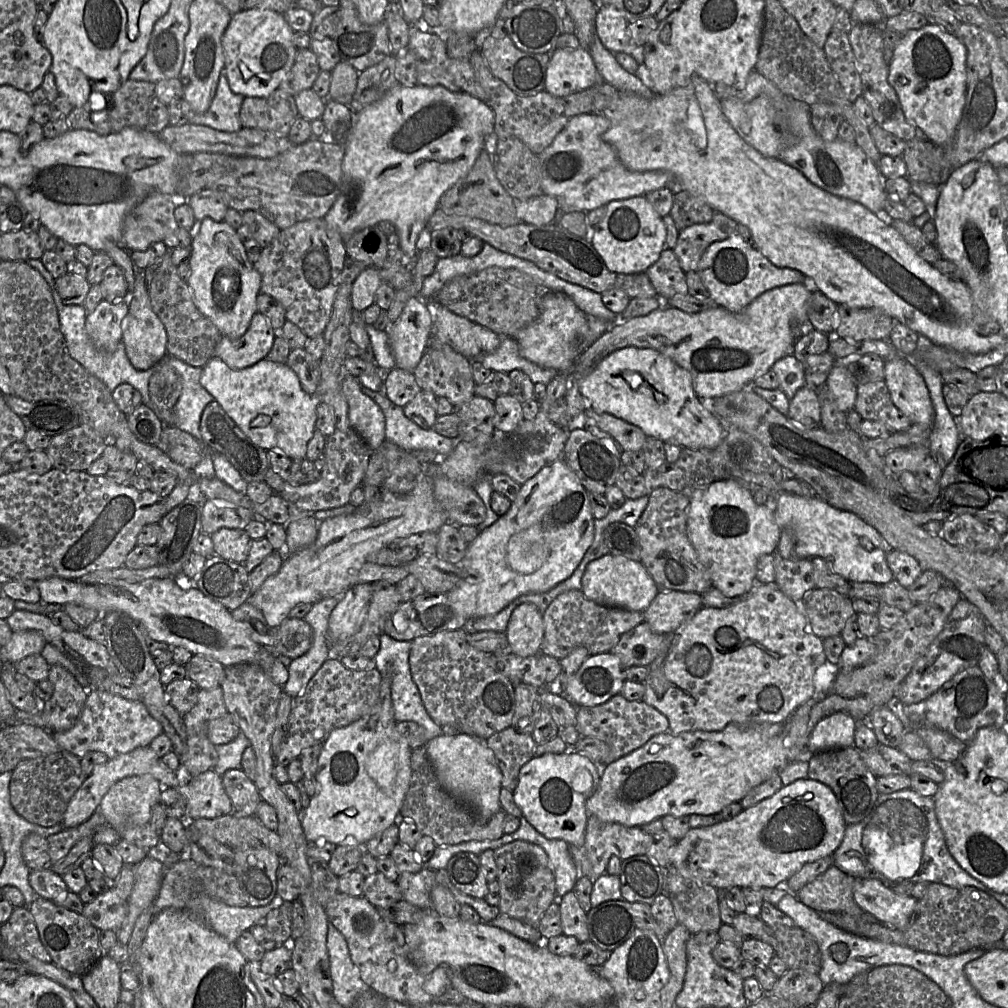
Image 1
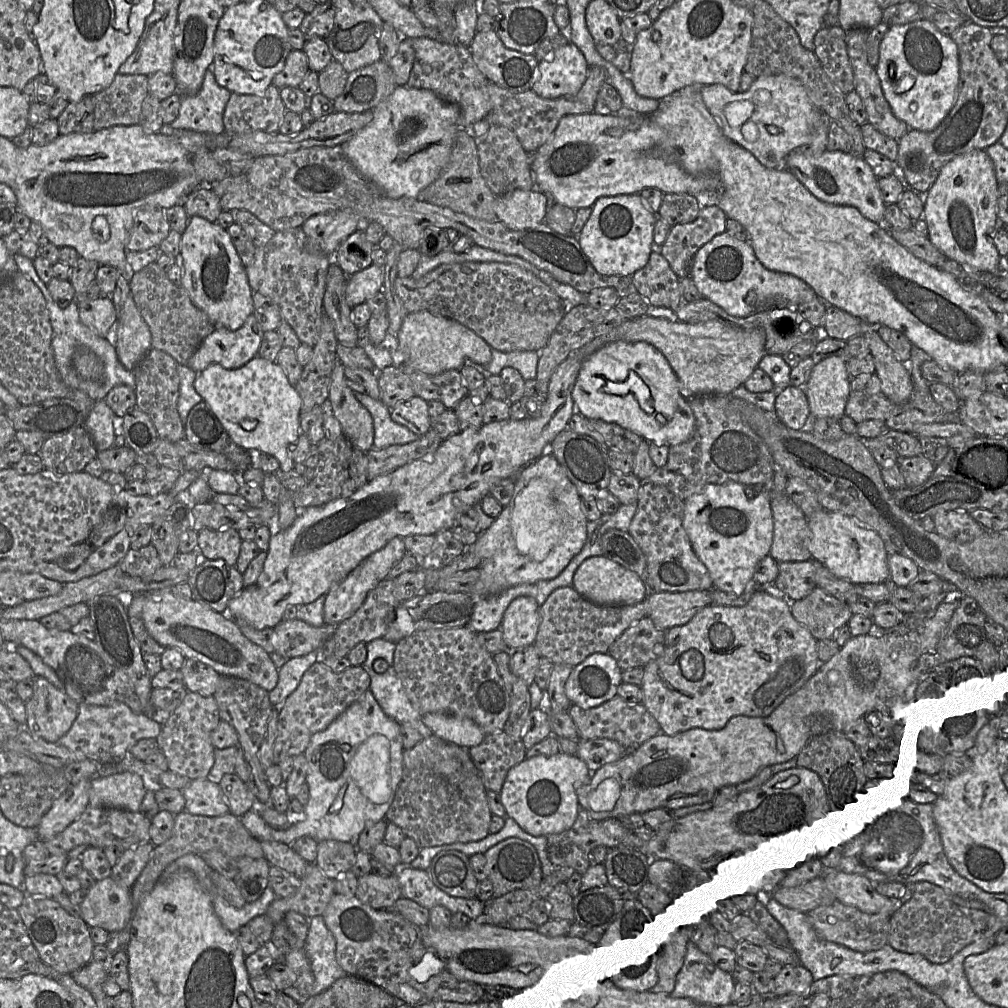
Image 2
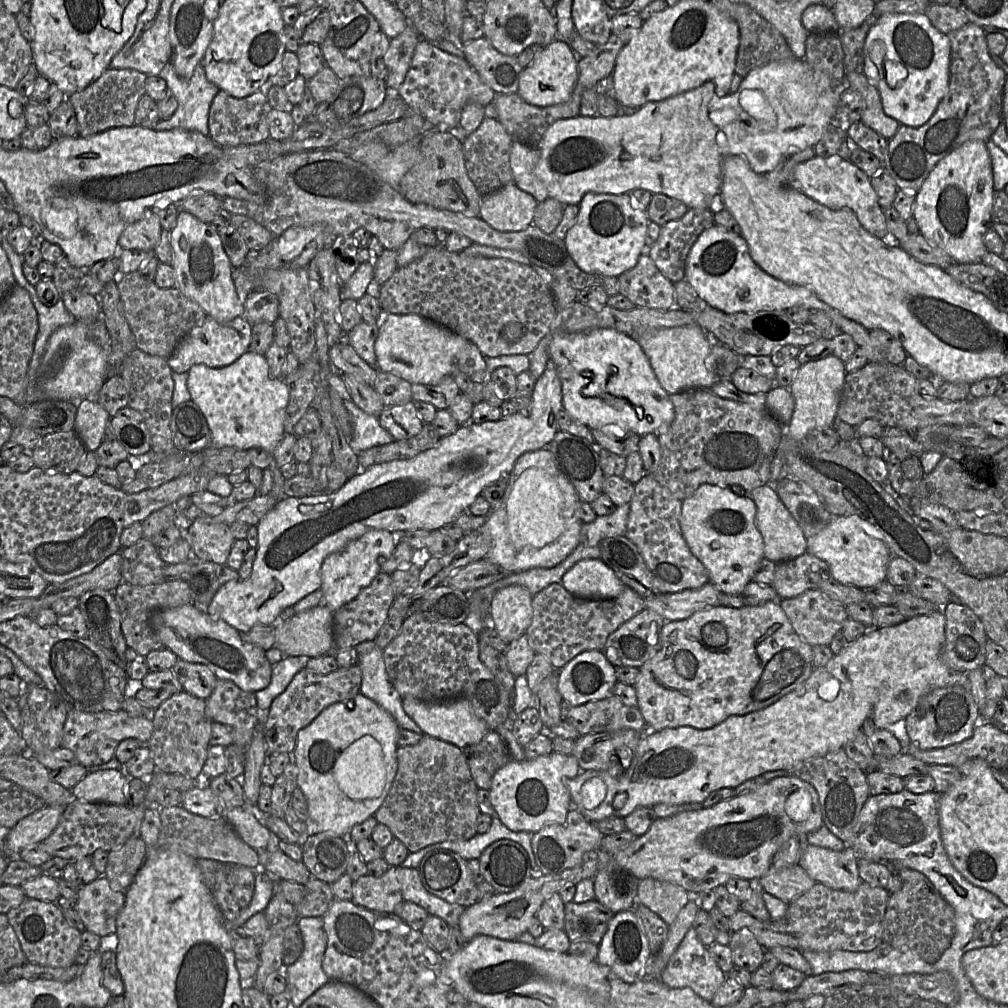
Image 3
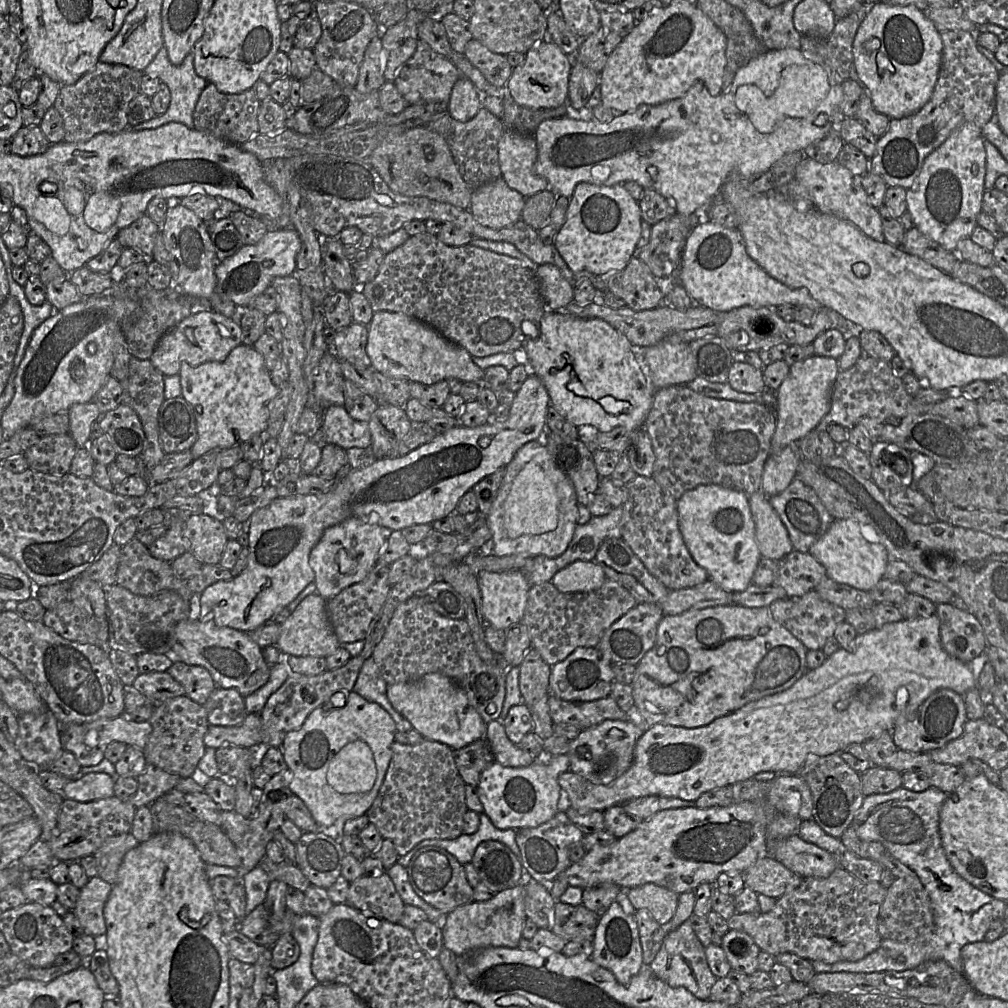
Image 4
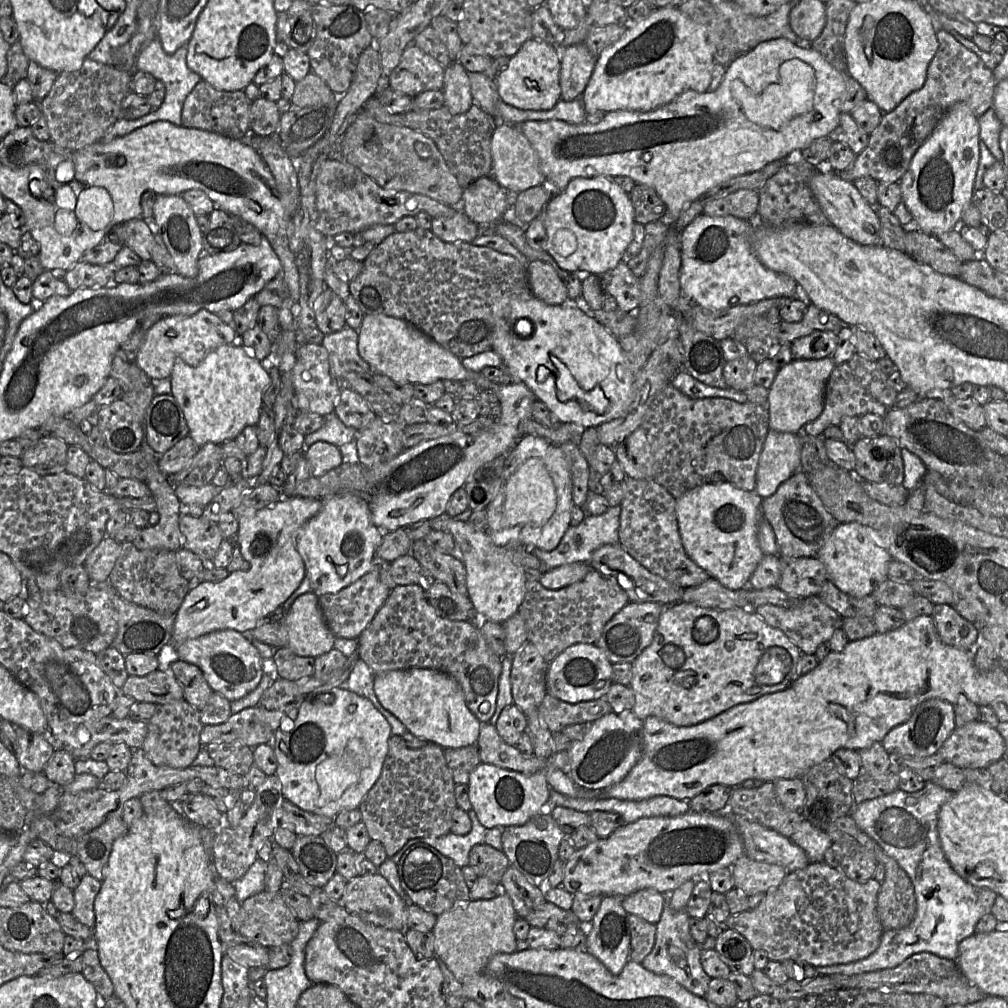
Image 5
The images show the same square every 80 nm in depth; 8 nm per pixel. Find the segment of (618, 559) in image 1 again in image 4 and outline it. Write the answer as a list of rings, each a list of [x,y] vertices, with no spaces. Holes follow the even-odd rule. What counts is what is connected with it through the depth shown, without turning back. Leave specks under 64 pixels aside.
[[[575,561],[558,571],[551,583],[562,593],[590,592],[606,581],[602,567],[594,561]]]

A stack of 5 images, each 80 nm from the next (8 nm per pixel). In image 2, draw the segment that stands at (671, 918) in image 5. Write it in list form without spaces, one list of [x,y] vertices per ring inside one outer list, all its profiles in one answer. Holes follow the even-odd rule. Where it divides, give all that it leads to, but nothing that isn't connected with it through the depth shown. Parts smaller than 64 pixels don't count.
[[[693,935],[687,944],[683,965],[677,974],[675,987],[670,995],[675,998],[690,998],[703,1007],[716,1007],[732,1003],[731,994],[734,986],[735,980],[732,974],[719,968],[710,954],[701,950]]]

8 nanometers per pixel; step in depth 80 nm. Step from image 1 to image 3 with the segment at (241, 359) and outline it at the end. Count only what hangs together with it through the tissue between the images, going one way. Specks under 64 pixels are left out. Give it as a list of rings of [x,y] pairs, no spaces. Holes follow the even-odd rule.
[[[244,315],[228,322],[218,322],[214,318],[208,317],[181,340],[168,358],[168,364],[176,373],[187,373],[193,365],[197,364],[215,368],[230,365],[249,350],[252,325]]]

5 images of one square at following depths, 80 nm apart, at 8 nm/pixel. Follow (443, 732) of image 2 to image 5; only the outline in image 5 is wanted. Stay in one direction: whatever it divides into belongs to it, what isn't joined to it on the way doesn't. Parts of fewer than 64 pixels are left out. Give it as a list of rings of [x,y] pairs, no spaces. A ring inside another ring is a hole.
[[[411,668],[376,673],[374,692],[381,705],[397,717],[413,735],[444,749],[475,745],[480,721],[465,703],[459,683],[448,673],[429,668]]]

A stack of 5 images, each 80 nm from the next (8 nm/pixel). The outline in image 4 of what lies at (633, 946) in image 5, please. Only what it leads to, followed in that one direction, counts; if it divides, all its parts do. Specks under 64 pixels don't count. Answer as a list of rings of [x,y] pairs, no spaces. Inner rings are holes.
[[[646,910],[633,912],[642,948],[643,964],[649,965],[661,948],[666,932]]]

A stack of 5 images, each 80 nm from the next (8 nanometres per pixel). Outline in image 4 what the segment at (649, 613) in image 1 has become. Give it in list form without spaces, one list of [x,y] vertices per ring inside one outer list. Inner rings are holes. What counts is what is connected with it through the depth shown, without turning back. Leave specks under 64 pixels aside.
[[[708,579],[691,588],[672,590],[660,606],[664,615],[679,615],[688,610],[730,605],[732,595]]]

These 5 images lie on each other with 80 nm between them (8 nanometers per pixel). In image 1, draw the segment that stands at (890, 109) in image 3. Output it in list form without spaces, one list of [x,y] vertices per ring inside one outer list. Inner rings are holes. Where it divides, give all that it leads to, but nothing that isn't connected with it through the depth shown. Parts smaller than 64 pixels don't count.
[[[927,24],[902,35],[889,63],[888,82],[899,98],[905,117],[921,135],[939,147],[946,147],[950,143],[962,116],[966,100],[966,59],[967,48],[954,33]]]

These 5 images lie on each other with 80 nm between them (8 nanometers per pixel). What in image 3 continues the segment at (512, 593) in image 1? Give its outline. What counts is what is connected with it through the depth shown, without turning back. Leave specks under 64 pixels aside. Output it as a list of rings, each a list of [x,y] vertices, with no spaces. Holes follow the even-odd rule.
[[[547,447],[524,453],[509,473],[509,484],[499,504],[478,529],[490,542],[485,558],[506,573],[557,566],[578,545],[583,524],[581,502]]]

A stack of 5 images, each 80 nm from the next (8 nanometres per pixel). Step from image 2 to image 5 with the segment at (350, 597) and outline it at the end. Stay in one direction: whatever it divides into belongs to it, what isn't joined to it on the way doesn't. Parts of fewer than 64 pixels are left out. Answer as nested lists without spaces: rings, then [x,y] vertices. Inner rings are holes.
[[[347,493],[322,498],[321,509],[305,523],[297,539],[313,592],[318,596],[336,593],[367,573],[383,535],[373,523],[368,503],[360,496]]]

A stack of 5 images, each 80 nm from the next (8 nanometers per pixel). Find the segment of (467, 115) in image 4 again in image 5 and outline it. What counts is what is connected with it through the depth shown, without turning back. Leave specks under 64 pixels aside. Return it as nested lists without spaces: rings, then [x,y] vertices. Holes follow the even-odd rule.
[[[457,61],[445,68],[441,91],[444,106],[451,114],[465,113],[474,104],[467,71]]]

